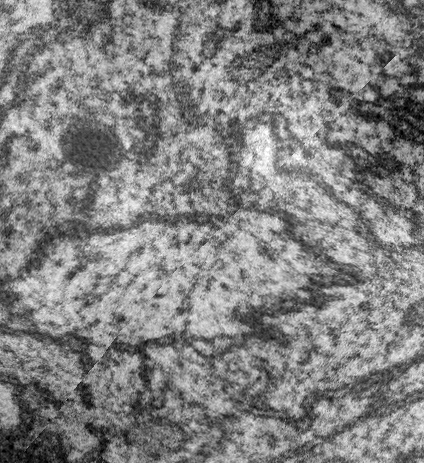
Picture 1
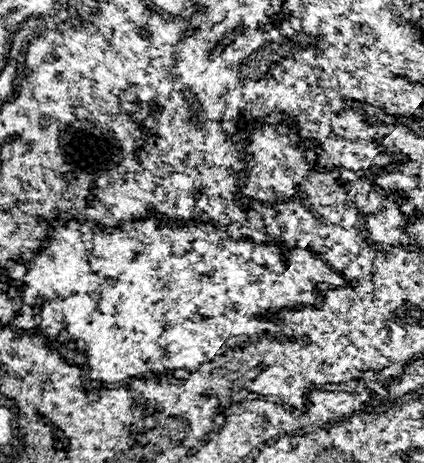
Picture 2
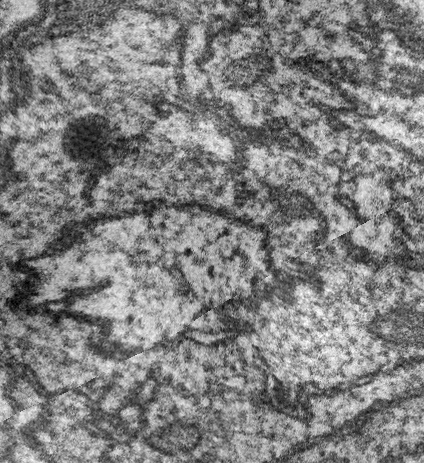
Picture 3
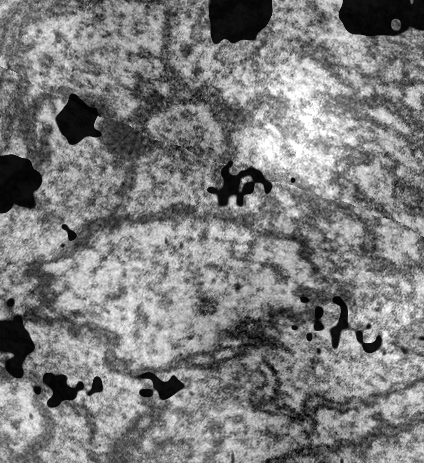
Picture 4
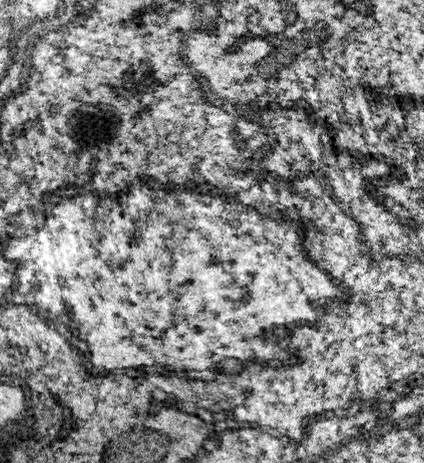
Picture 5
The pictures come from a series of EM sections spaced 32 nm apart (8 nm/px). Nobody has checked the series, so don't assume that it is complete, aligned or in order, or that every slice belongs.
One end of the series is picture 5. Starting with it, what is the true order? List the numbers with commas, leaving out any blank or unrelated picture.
5, 2, 1, 4, 3

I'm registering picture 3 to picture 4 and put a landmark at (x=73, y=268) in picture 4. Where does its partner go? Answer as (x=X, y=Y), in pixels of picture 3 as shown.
(x=51, y=266)

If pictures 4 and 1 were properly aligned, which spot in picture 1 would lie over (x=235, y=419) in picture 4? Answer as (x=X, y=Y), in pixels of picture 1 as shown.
(x=232, y=418)

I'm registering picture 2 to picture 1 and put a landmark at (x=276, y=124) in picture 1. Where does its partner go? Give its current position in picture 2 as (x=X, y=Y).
(x=284, y=129)

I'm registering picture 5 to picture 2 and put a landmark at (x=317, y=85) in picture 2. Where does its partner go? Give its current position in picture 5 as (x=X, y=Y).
(x=322, y=74)

